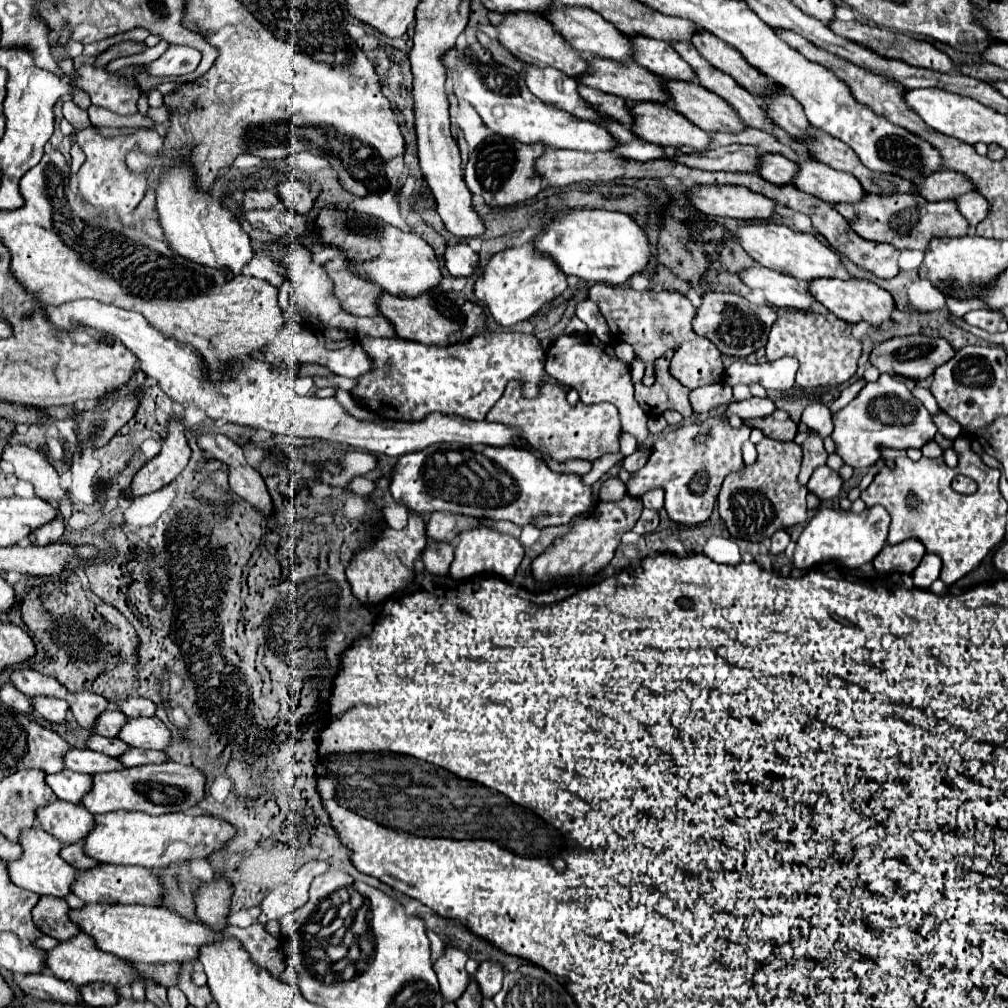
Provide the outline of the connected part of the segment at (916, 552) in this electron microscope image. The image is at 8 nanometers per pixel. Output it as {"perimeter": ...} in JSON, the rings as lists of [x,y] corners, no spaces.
{"perimeter":[[[919,541],[885,545],[873,559],[873,567],[877,573],[913,573],[923,555],[925,547]]]}

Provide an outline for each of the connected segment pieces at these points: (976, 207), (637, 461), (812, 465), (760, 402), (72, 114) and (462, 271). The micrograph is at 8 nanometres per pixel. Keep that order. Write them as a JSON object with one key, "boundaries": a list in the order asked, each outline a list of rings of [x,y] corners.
{"boundaries":[[[[977,191],[965,193],[965,197],[959,197],[955,203],[957,203],[961,215],[969,221],[971,227],[981,223],[989,215],[989,211],[991,211],[989,201],[981,193],[977,193]]],[[[635,451],[633,455],[629,455],[629,457],[625,457],[625,459],[623,459],[623,467],[625,467],[627,471],[635,473],[637,469],[641,469],[641,467],[647,463],[647,457],[649,457],[649,453],[641,453],[641,451]]],[[[813,433],[809,437],[809,441],[805,441],[805,445],[803,445],[803,465],[801,465],[801,473],[799,473],[799,485],[805,485],[811,477],[811,473],[817,467],[825,465],[825,461],[827,461],[827,451],[823,449],[823,439],[817,433]]],[[[753,397],[753,399],[749,399],[749,401],[733,402],[728,407],[729,412],[735,413],[735,415],[741,417],[743,421],[755,419],[755,417],[767,417],[767,415],[771,415],[775,409],[777,409],[777,407],[775,407],[775,403],[773,403],[769,397],[765,397],[765,399]]],[[[65,101],[63,103],[63,115],[65,115],[65,119],[73,125],[73,133],[69,135],[71,137],[71,143],[75,143],[75,137],[77,137],[77,133],[81,131],[81,129],[85,129],[85,127],[89,127],[91,125],[91,121],[89,121],[89,117],[87,117],[87,111],[83,111],[83,109],[79,109],[73,101]]],[[[467,243],[447,247],[445,267],[453,277],[471,277],[479,267],[479,255]]]]}

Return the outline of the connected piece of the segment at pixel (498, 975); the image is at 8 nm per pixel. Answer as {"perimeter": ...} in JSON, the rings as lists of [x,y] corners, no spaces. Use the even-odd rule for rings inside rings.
{"perimeter":[[[483,961],[479,963],[479,969],[475,973],[477,983],[481,985],[481,993],[483,997],[493,997],[497,993],[497,989],[501,989],[501,981],[503,981],[503,965],[499,961]]]}

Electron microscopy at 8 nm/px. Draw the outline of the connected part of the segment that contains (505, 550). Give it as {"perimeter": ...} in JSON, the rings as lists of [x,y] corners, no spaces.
{"perimeter":[[[477,527],[473,531],[461,533],[461,537],[455,545],[455,559],[449,567],[449,577],[453,581],[461,581],[461,579],[469,579],[477,573],[491,573],[491,575],[511,581],[515,577],[515,571],[517,571],[521,559],[523,559],[523,547],[515,537],[495,533],[487,527]]]}

